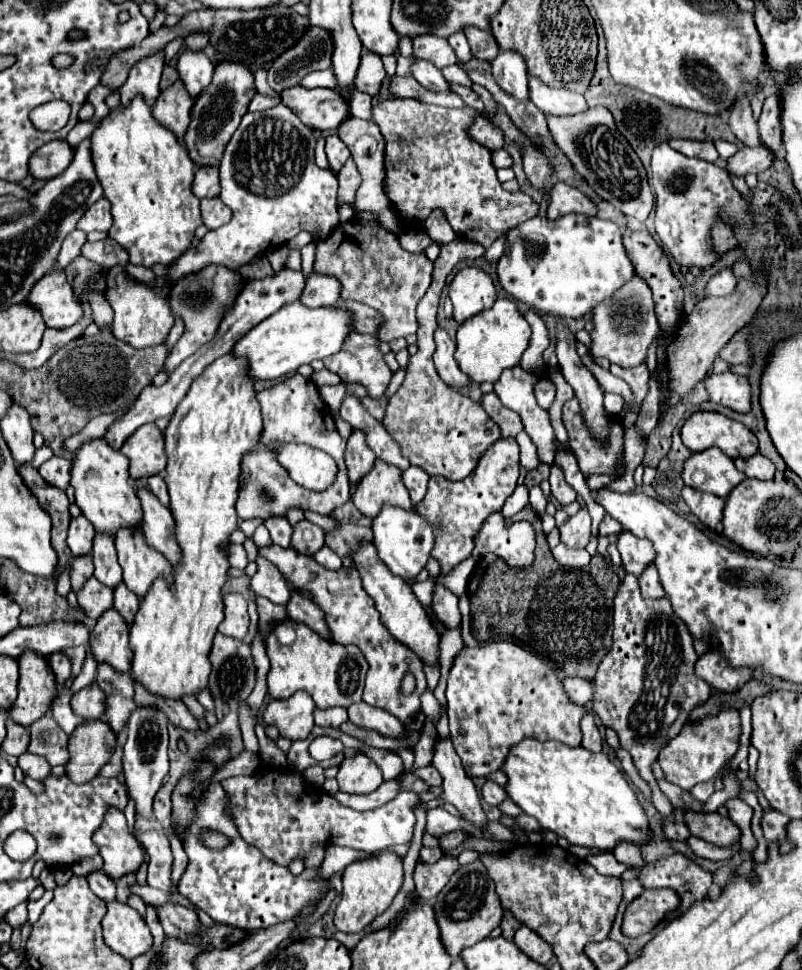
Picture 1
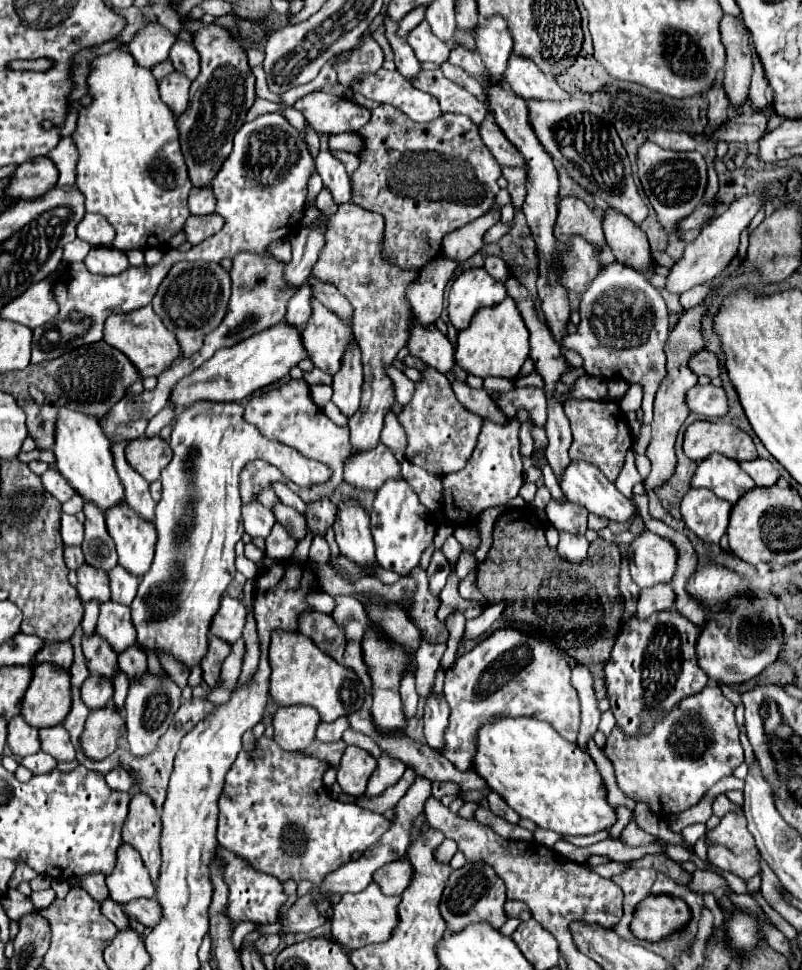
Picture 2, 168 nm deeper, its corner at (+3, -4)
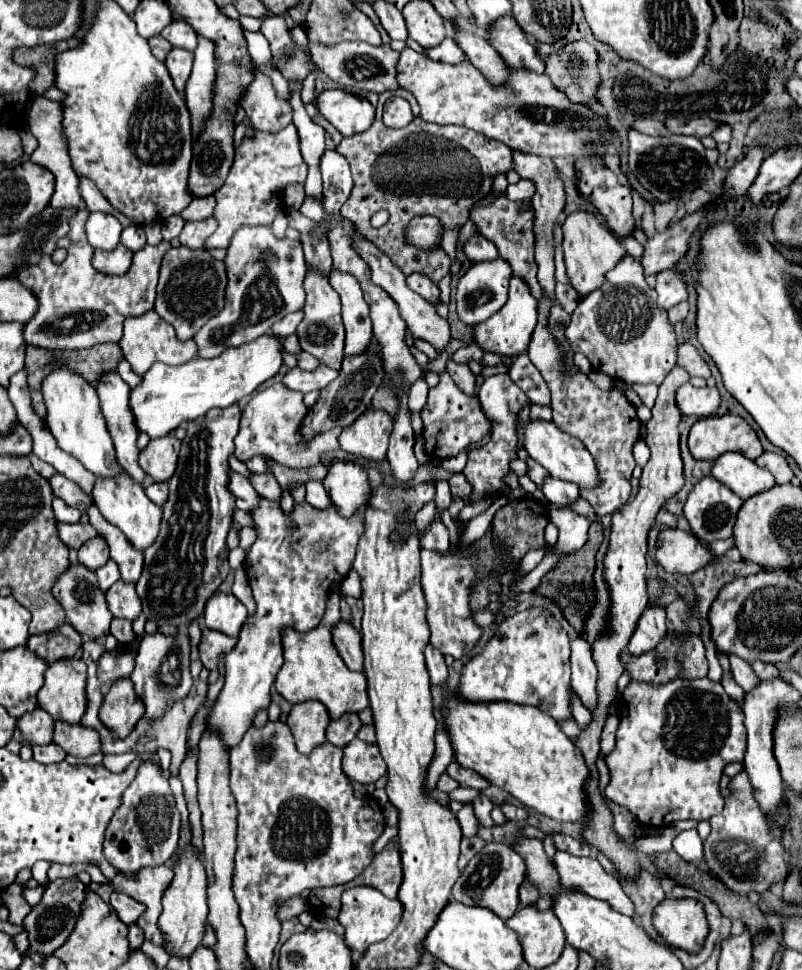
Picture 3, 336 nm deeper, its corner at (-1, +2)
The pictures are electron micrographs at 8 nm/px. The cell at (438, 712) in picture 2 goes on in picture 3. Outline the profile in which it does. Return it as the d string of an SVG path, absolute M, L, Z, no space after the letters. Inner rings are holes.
M432 645L426 647L424 655L426 655L428 673L430 673L430 683L446 687L446 683L448 683L448 667L444 663L444 655L438 649L434 649Z

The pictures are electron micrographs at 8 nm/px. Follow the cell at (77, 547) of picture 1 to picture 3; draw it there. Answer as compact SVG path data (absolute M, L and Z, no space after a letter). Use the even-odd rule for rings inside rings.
M54 499L54 513L56 513L56 519L60 523L78 523L80 517L82 517L82 511L80 509L74 509L70 505L66 505L62 499Z

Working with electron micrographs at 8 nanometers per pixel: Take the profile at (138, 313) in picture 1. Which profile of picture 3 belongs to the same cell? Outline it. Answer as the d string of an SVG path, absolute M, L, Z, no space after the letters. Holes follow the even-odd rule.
M154 311L144 313L142 317L128 317L126 325L124 325L124 335L120 341L124 359L132 365L132 371L138 375L144 375L152 363L162 361L166 365L182 365L186 361L190 361L198 354L198 347L193 339L190 341L178 341L174 327L166 321L162 321Z

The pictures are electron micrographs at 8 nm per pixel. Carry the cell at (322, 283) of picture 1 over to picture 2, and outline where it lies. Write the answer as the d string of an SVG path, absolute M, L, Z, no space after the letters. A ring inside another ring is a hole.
M304 283L288 303L288 313L286 313L286 323L288 325L292 325L296 329L302 329L306 325L306 319L310 319L310 311L312 311L310 297L312 297L310 285Z

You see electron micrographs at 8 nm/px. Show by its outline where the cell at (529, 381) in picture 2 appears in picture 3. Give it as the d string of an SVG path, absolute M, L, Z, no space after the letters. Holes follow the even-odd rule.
M476 343L462 347L452 354L451 359L456 363L462 364L467 364L471 360L480 363L483 358L483 351L477 347Z

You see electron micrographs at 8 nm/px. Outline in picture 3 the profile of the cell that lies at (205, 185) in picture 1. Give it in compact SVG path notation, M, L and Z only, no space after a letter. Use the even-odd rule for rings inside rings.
M194 197L192 203L180 213L186 221L202 221L212 217L216 199L214 197Z

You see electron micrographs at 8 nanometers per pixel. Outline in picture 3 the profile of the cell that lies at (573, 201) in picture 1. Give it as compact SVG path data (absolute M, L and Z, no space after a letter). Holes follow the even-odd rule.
M590 211L570 213L562 225L562 235L564 235L562 245L564 245L566 271L572 287L578 291L580 297L586 297L592 289L598 289L604 281L604 273L612 269L626 255L626 249L622 247L622 243Z

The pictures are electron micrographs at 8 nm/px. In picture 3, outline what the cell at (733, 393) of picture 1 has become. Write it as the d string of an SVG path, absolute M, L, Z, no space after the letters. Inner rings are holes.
M686 383L676 391L676 403L684 415L712 417L720 407L720 393L716 387L694 387Z

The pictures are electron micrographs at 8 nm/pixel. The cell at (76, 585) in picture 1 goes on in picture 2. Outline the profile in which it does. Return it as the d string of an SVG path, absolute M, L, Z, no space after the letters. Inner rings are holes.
M64 547L64 557L68 569L78 569L78 565L82 565L84 561L84 553L80 547Z

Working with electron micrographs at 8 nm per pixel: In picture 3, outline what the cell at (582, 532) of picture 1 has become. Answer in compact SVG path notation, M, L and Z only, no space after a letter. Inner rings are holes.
M554 477L544 481L542 493L546 495L546 499L550 503L556 503L556 505L562 505L562 507L580 499L580 489L574 483L560 481L560 479L554 479Z

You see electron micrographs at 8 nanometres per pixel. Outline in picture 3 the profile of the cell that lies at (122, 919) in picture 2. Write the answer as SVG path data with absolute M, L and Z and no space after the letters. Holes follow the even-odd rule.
M136 923L128 925L128 941L130 941L130 949L138 949L144 941L144 933L142 933L142 929L138 929Z

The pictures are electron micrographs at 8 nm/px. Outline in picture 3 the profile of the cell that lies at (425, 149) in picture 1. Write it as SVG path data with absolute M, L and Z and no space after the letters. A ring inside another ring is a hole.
M386 91L378 99L376 119L370 129L342 139L336 151L348 159L354 187L340 213L354 221L354 225L358 225L356 229L386 253L404 275L418 271L438 283L452 265L450 257L440 245L430 249L430 253L422 253L422 249L406 245L406 225L410 225L416 215L422 217L422 213L430 213L430 217L438 217L438 221L442 221L444 231L462 227L474 203L490 193L492 177L512 169L512 151L508 145L482 137L482 133L474 133L460 125L426 123L418 113L420 107L410 91ZM390 97L402 97L412 105L414 121L404 129L390 129L382 123L382 107ZM380 209L386 209L390 219L380 229L374 229L370 225L370 217Z

